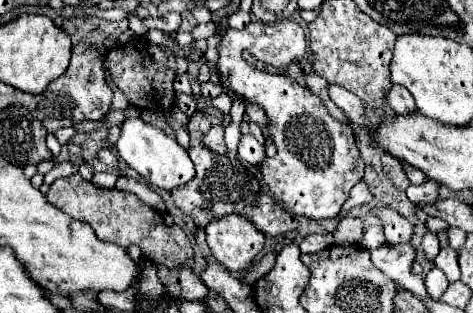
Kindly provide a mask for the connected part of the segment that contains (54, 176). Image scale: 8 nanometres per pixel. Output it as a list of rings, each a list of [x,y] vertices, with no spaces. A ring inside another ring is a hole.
[[[60,162],[60,164],[56,164],[46,176],[44,176],[44,182],[50,186],[54,180],[58,180],[58,178],[62,178],[62,176],[72,176],[72,174],[76,174],[78,172],[78,166],[76,164],[72,164],[72,162]]]

